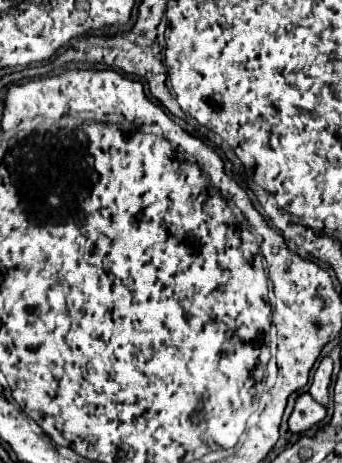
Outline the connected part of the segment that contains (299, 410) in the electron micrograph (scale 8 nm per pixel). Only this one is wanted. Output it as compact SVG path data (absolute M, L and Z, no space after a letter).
M302 394L296 400L296 406L294 406L294 412L292 412L290 420L288 420L288 426L290 426L290 430L294 434L300 434L300 432L310 430L324 416L326 416L326 408L320 406L314 398L310 398L310 394Z

